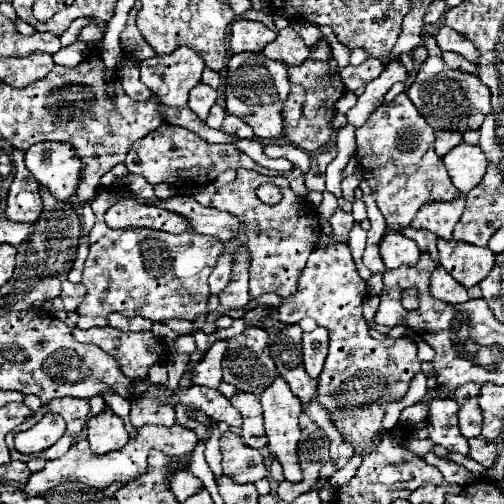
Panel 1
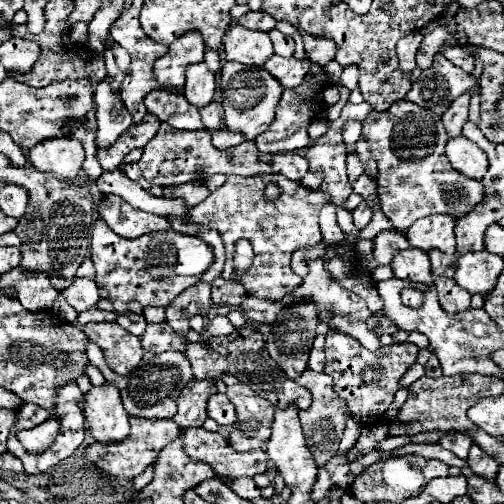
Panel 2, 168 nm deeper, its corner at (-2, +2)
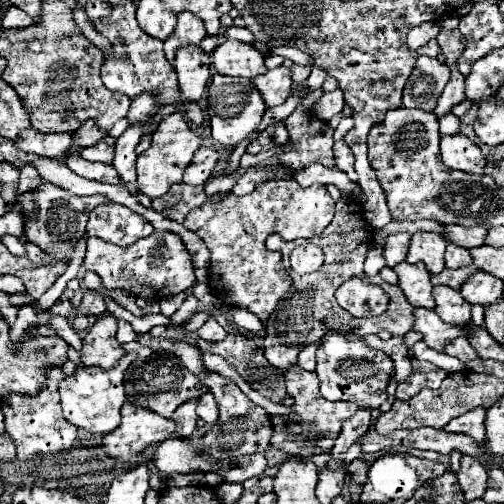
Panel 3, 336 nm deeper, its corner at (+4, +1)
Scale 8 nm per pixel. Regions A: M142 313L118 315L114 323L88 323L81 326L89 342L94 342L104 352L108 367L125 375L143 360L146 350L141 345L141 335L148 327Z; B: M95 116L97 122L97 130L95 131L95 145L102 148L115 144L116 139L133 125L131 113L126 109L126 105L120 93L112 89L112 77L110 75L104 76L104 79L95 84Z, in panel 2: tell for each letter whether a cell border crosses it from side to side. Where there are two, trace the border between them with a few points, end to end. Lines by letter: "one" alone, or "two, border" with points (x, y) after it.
A: two, border (117, 321), (129, 332), (140, 337)
B: one

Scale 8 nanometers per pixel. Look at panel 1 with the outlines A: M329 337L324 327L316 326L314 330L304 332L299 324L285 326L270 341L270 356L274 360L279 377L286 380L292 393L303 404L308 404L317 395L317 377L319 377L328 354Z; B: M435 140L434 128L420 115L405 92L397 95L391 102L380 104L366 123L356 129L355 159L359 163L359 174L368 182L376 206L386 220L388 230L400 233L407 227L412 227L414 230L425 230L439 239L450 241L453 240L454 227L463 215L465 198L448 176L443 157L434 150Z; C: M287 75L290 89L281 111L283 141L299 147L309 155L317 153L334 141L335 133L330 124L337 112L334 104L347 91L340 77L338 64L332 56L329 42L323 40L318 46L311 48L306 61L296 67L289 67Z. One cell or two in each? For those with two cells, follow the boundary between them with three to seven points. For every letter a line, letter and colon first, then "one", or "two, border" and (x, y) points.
A: two, border (305, 332), (301, 337), (302, 365), (305, 368), (305, 372), (316, 379)
B: two, border (461, 197), (452, 201), (426, 203), (413, 217), (409, 223), (410, 226)
C: one

